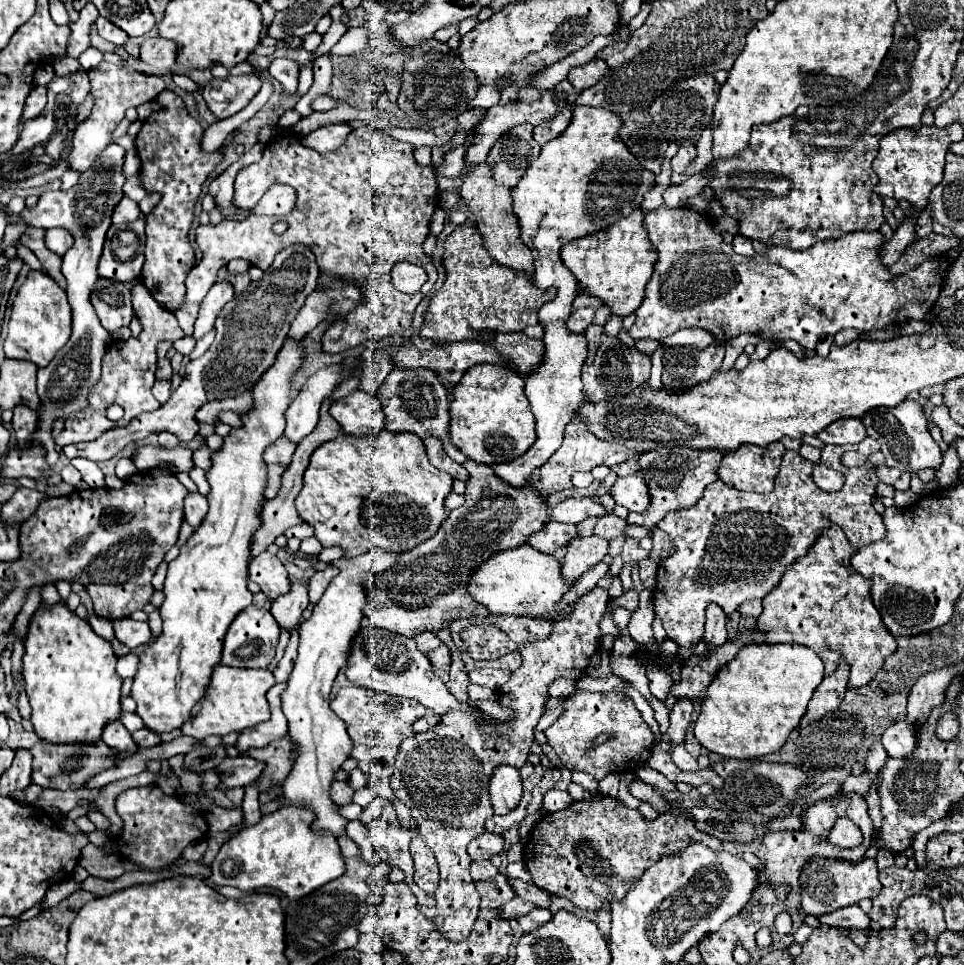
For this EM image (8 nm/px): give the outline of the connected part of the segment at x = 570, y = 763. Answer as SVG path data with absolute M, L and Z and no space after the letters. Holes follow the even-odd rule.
M581 689L565 699L565 711L545 731L545 735L569 771L585 771L597 781L601 781L607 773L629 771L631 767L647 763L653 741L649 725L629 697L623 693L589 693ZM601 733L609 735L609 739L603 745L597 745L597 749L589 751L591 741Z

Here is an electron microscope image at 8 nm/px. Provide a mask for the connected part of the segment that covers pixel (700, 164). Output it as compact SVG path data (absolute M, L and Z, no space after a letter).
M707 127L705 131L703 131L703 135L701 135L701 139L699 139L699 143L697 143L697 157L693 159L693 163L689 165L689 169L685 171L685 173L679 174L673 172L671 175L671 181L675 184L680 184L688 180L691 176L695 175L695 173L699 173L701 169L705 169L705 165L709 165L711 163L711 127Z

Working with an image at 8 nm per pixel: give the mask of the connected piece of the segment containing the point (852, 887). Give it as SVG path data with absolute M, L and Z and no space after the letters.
M813 859L805 863L799 875L799 893L801 907L807 915L823 915L841 907L849 907L859 903L861 899L873 899L881 891L881 883L877 879L877 863L875 859L861 859L857 865L849 865L849 861L833 861L833 859Z

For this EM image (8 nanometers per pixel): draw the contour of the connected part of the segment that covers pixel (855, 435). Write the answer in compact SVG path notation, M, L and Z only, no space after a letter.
M845 419L845 421L835 421L825 429L825 433L817 435L823 443L833 443L833 445L845 445L845 443L861 443L867 437L865 425L861 419Z

